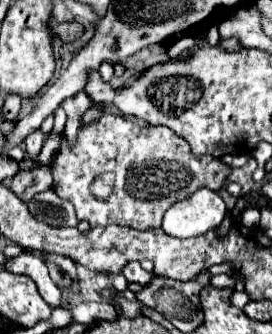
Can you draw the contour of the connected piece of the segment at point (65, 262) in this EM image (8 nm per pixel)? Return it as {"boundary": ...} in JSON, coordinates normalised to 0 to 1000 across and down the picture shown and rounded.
{"boundary":[[[165,757],[173,772],[228,802],[265,835],[261,865],[272,877],[287,877],[287,847],[283,847],[283,802],[279,787],[254,769],[235,769],[224,763],[195,757]]]}

